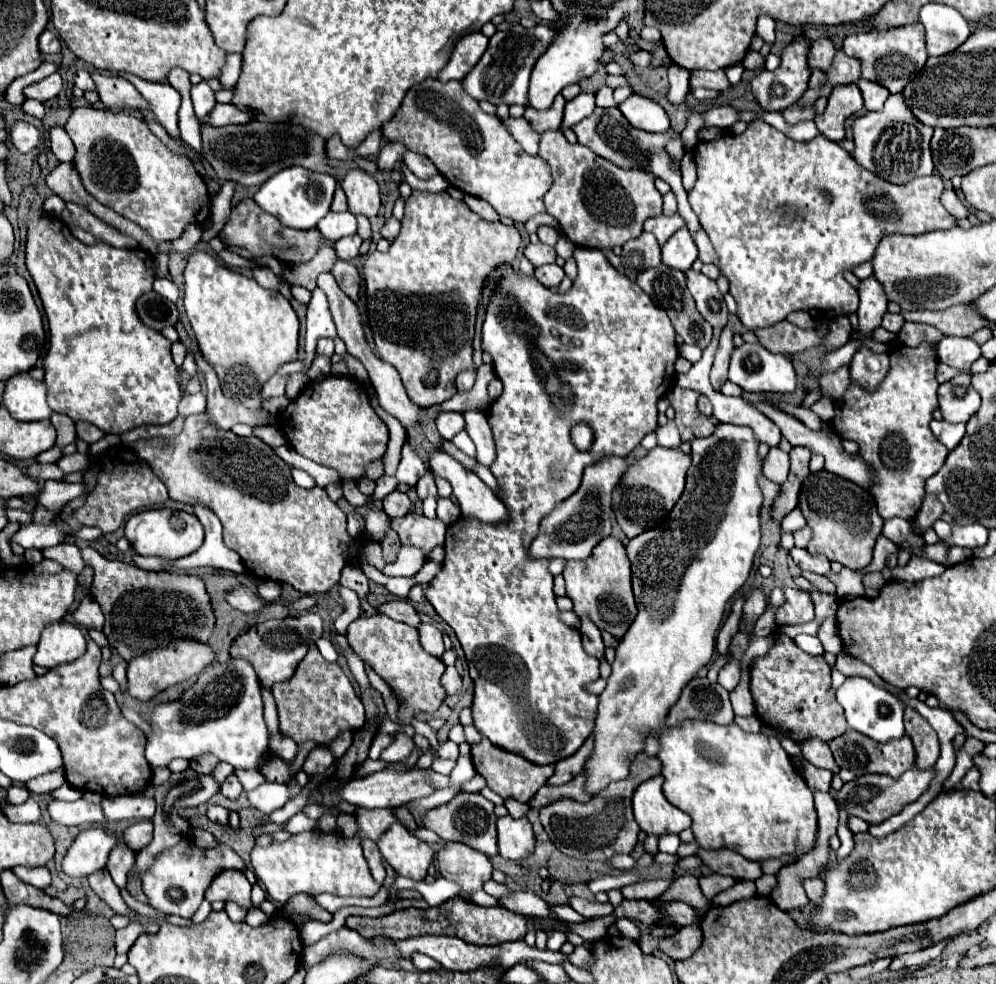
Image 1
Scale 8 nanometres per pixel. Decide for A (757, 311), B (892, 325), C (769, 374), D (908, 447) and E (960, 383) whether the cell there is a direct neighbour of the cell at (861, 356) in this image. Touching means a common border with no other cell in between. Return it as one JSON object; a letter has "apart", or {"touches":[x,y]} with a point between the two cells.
{"A":"apart","B":"apart","C":"apart","D":{"touches":[880,382]},"E":"apart"}

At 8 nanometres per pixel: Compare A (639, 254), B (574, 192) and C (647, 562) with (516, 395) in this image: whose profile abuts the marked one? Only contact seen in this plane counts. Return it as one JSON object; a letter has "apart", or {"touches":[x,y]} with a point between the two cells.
{"A":{"touches":[627,277]},"B":{"touches":[588,246]},"C":{"touches":[596,715]}}

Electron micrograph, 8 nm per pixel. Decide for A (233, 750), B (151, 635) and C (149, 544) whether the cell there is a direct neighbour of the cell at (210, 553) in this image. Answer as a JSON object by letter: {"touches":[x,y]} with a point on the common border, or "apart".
{"A":"apart","B":{"touches":[177,571]},"C":{"touches":[201,543]}}

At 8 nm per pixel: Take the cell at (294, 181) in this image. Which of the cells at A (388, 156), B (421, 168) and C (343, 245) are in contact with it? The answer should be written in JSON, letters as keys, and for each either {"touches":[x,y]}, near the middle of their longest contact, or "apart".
{"A":"apart","B":"apart","C":"apart"}

